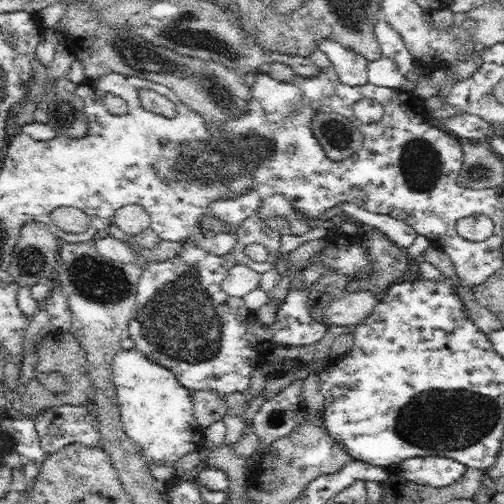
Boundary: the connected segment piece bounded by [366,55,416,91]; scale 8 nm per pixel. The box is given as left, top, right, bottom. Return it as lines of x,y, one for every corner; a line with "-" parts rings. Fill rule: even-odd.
386,55
376,59
370,60
366,64
366,72
369,84
376,86
384,86
391,89
401,89
406,86
408,91
412,91
416,84
408,85
407,79
394,59
388,58

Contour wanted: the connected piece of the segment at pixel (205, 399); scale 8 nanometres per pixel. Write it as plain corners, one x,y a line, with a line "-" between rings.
191,390
194,417
198,428
208,428
216,422
223,421
227,414
228,394
220,396
215,390

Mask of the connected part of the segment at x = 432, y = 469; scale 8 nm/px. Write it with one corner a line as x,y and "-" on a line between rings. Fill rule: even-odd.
412,457
398,464
404,478
428,487
445,487
465,473
467,466
446,457

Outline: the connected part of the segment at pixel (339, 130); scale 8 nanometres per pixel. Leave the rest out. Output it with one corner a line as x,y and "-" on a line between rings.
316,110
310,125
312,135
332,160
352,156
364,146
364,132
340,113

